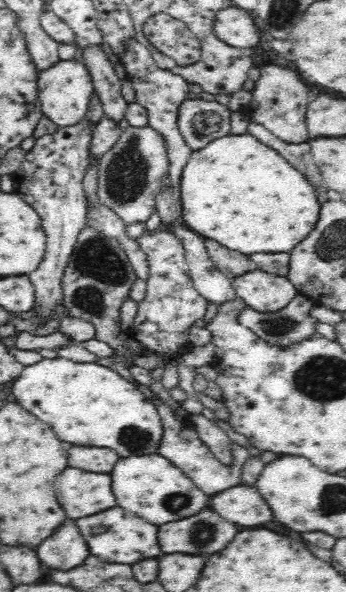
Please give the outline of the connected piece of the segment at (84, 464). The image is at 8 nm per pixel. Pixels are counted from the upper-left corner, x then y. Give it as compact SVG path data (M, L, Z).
M77 446L69 448L69 466L83 470L103 470L111 474L119 458L121 456L115 450L107 448L77 448Z

